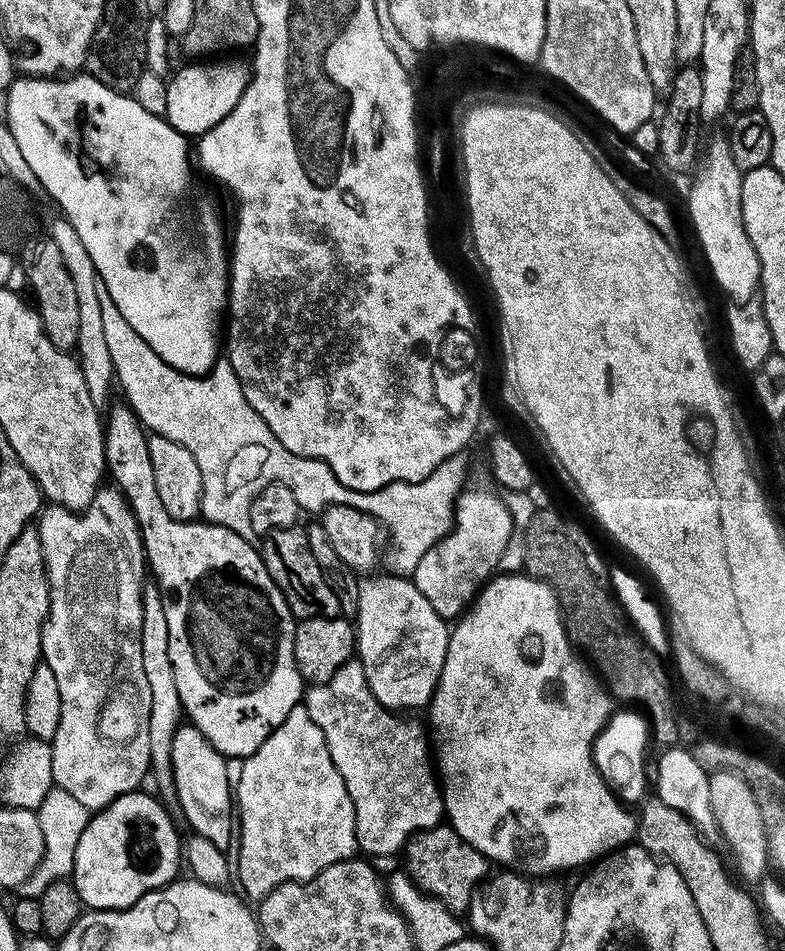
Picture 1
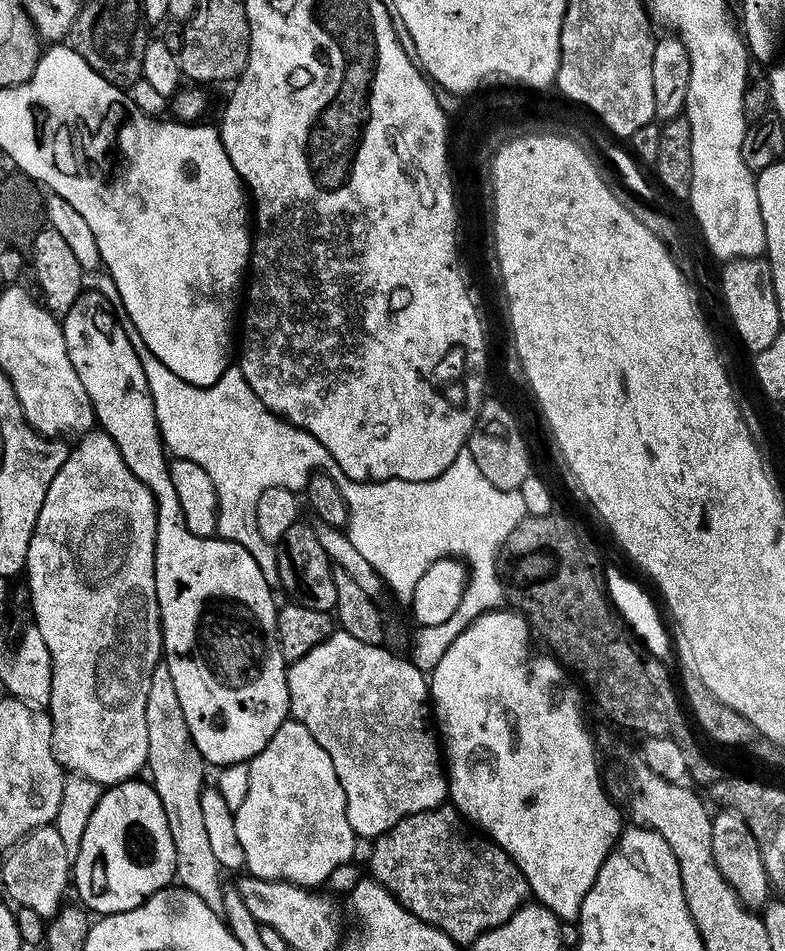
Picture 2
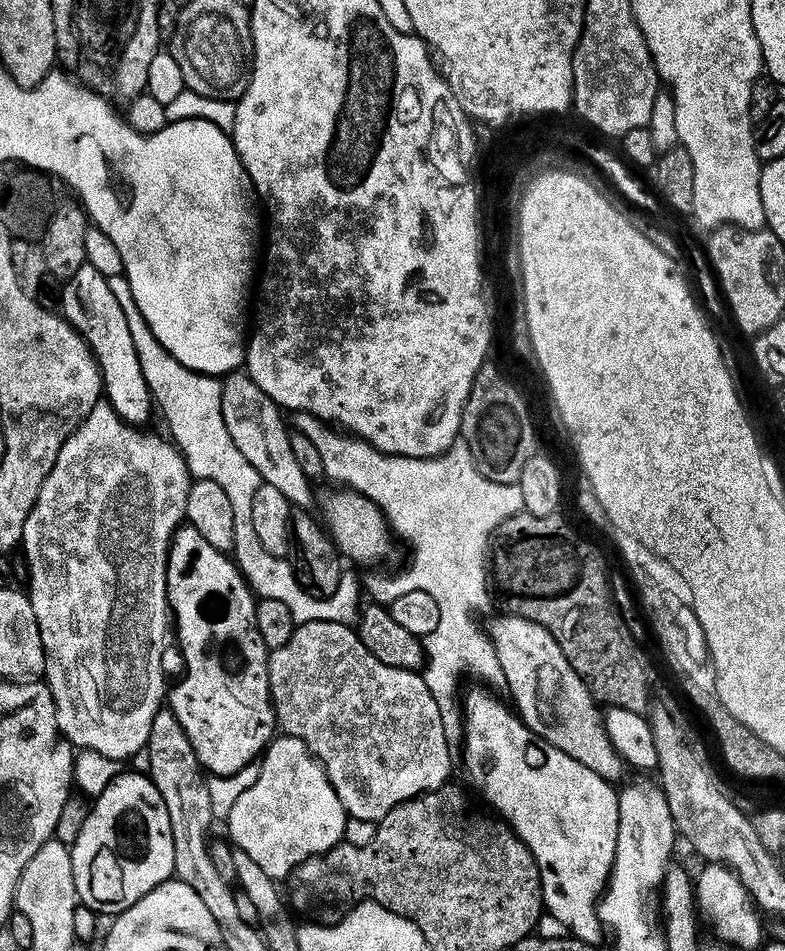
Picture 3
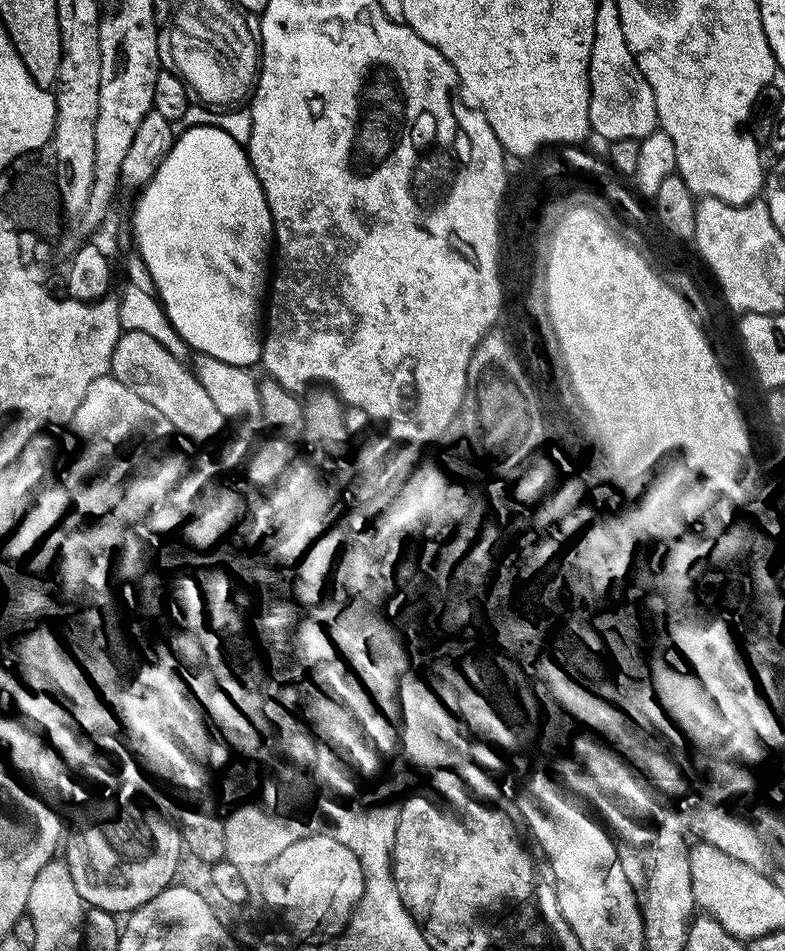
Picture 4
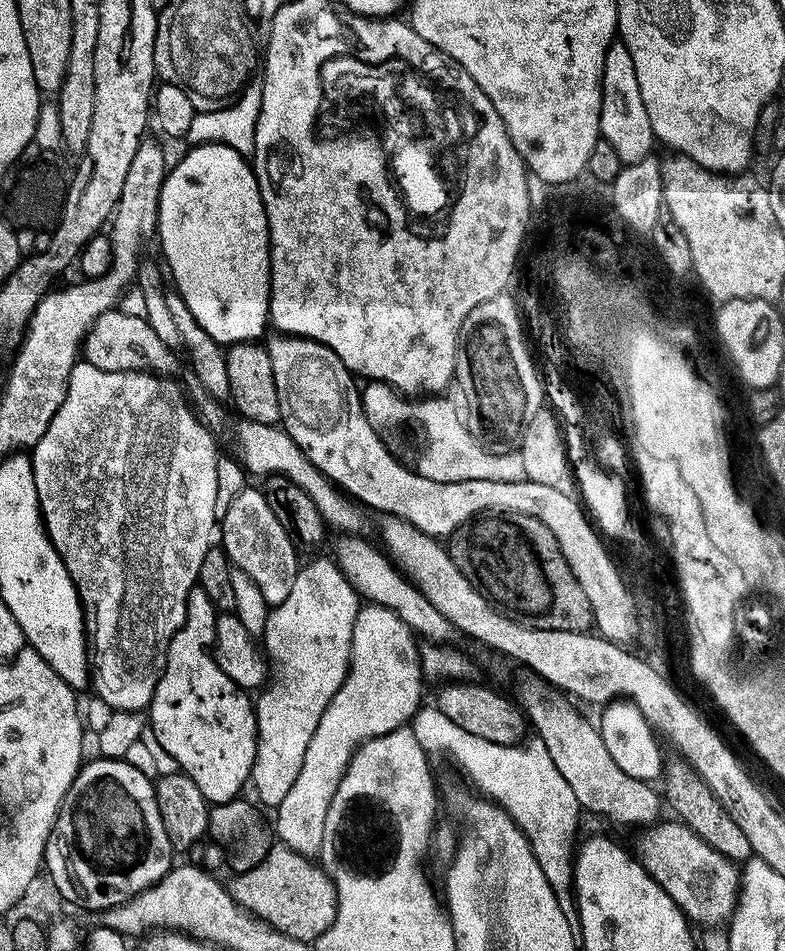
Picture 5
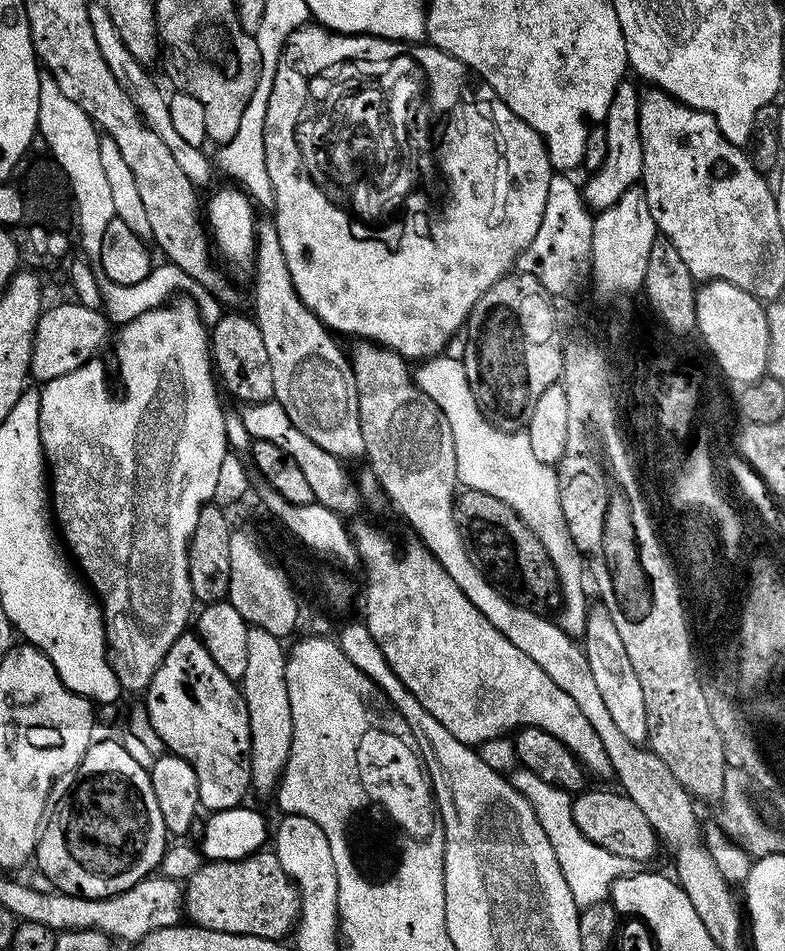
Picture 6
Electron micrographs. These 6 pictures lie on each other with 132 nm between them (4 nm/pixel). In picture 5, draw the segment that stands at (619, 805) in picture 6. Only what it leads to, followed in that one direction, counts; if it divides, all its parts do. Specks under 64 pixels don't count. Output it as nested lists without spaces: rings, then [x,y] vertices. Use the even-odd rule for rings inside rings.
[[[669,819],[669,824],[657,822],[634,847],[640,865],[649,872],[666,890],[674,902],[693,925],[724,926],[731,921],[740,898],[741,869],[733,861],[727,860],[714,846],[710,846],[694,830],[690,830],[679,820]]]

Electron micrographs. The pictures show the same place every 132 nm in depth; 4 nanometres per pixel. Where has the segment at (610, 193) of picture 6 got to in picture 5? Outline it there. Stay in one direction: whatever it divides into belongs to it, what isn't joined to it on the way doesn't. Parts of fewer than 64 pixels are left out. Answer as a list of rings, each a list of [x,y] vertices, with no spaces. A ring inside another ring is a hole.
[[[614,42],[608,47],[602,70],[602,110],[600,111],[600,134],[618,150],[618,158],[624,164],[642,162],[653,155],[654,137],[646,106],[642,106],[642,94],[638,90],[638,74],[634,74],[634,58],[623,42]]]

